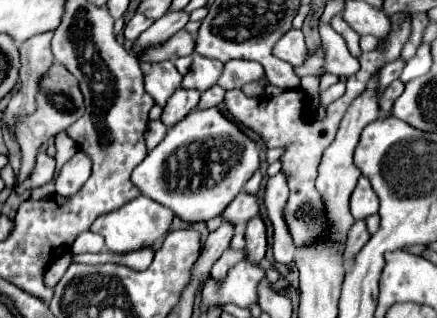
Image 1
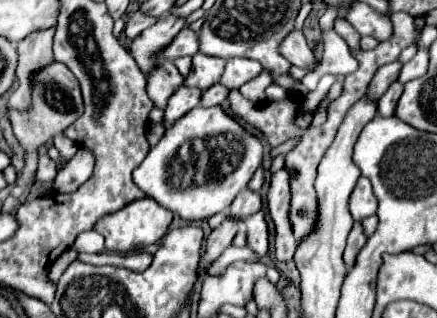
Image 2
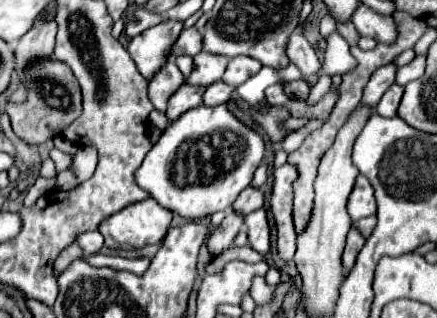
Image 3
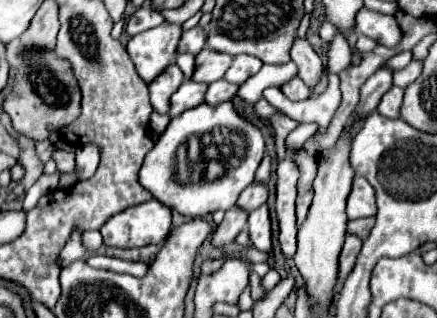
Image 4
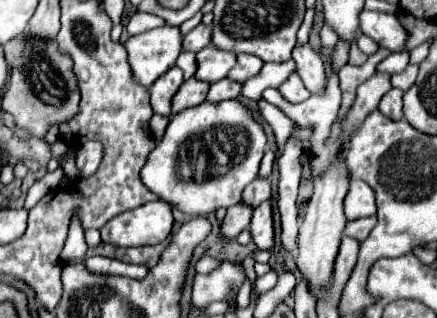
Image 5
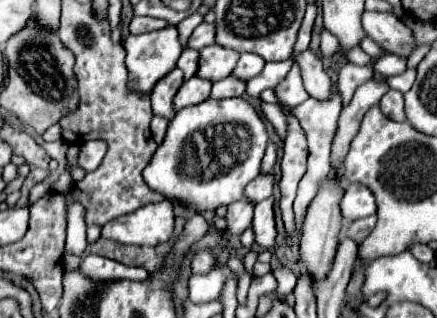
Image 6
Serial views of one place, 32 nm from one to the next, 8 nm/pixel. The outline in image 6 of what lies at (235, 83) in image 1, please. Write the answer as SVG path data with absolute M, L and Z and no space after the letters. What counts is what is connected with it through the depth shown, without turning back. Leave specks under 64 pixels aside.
M242 54L232 74L242 78L242 80L250 80L262 72L264 64L266 64L264 58L260 58L258 54Z

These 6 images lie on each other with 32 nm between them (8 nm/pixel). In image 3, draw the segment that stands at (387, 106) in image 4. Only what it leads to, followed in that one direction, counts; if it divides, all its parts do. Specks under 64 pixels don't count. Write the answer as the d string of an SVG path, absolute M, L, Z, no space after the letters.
M392 84L392 86L388 88L388 92L382 96L380 104L376 106L376 112L378 112L380 116L386 116L386 118L398 116L398 106L400 106L400 102L402 102L402 92L404 92L402 86Z

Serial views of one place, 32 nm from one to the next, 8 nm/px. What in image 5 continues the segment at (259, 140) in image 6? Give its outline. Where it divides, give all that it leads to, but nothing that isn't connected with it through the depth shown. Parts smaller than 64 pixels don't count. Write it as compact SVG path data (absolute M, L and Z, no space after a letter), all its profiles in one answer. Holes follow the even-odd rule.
M208 46L202 48L196 58L198 58L198 70L196 70L198 80L196 78L186 80L172 98L172 114L176 116L170 120L164 138L148 156L148 162L142 168L140 176L148 190L156 192L162 200L170 202L172 206L178 206L184 214L206 216L208 212L230 206L224 216L220 234L230 240L250 226L254 244L260 250L270 250L274 248L272 204L268 200L272 196L272 186L270 178L256 178L266 148L266 134L262 124L254 118L248 106L244 106L240 100L228 100L238 98L242 94L242 84L226 78L230 68L236 64L236 54L220 50L216 46ZM208 82L214 84L210 86ZM206 96L210 102L206 100ZM250 206L254 208L254 214Z

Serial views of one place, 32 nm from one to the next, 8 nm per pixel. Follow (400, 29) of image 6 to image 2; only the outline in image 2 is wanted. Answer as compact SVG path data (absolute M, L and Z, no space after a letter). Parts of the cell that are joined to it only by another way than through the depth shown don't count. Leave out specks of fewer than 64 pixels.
M364 2L354 4L354 6L350 8L346 20L356 28L356 32L358 32L360 36L372 36L372 38L376 38L378 42L390 40L392 34L394 34L394 26L392 26L390 16L372 10L372 8L370 8L368 4L364 4Z

